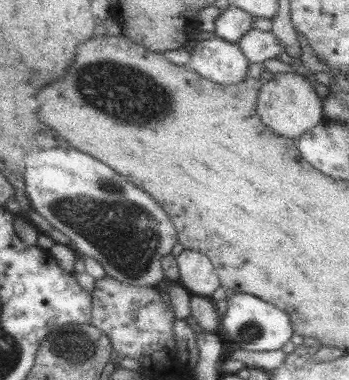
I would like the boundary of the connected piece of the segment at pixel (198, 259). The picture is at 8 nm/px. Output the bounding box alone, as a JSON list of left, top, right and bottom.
[177,248,220,297]

